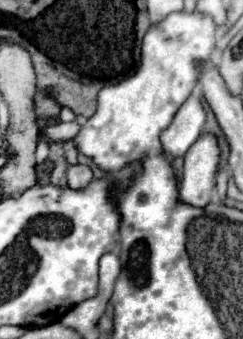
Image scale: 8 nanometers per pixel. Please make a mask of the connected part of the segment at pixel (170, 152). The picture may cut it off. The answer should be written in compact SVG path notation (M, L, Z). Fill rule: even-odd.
M188 98L176 112L172 124L160 134L162 152L166 158L174 160L186 154L186 150L200 138L206 120L206 110L202 98Z

